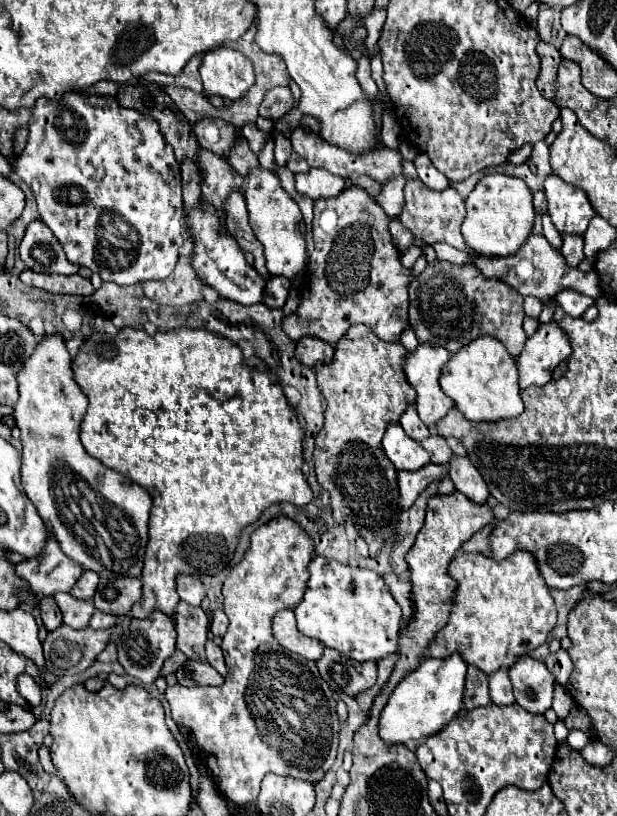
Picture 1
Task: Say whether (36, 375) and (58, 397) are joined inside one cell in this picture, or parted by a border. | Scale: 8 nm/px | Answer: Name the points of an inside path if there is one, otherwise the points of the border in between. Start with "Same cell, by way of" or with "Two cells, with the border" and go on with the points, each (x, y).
Same cell, by way of (41, 396)

